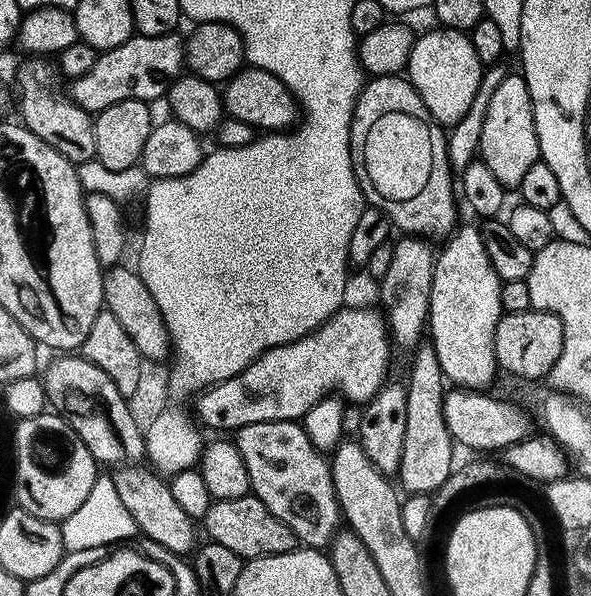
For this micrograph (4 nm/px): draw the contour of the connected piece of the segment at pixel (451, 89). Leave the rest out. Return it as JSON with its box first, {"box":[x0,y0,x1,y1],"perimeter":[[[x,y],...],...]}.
{"box":[405,29,485,125],"perimeter":[[[434,29],[415,40],[405,68],[406,78],[417,89],[421,101],[440,125],[454,125],[465,117],[478,93],[485,66],[477,57],[470,34],[450,29]]]}

